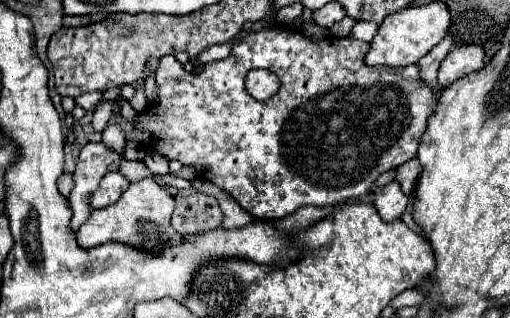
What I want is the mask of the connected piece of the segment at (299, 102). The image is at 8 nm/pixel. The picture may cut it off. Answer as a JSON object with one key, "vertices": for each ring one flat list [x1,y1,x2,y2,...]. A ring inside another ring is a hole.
{"vertices":[[272,26,260,32,246,32,238,42,232,44,232,54,224,60,214,60,208,62,200,74,194,72,186,72,184,65,181,64,174,56,164,56,160,58,160,66,156,70,156,82,158,82,158,102,154,104,154,108,150,106,138,120,136,126,126,124,122,118,120,126,126,134,126,140,136,140,138,144,144,144,144,148,148,150,156,150,162,156,166,156,168,160,180,160,184,166,194,166,198,172,198,178,204,178,212,184,216,184,218,188,226,190,248,214,252,214,258,220,280,220,284,216,294,214,298,208,302,206,316,206,316,208,326,208,326,206,336,206,342,204,346,200,354,200,354,198,362,198,370,192,372,184,376,182,376,178,390,170,390,168,398,168,400,164,404,164,406,160,412,160,418,152,418,144,420,144,420,136,426,130,428,118,436,112,438,106,438,92,434,88,430,88,422,78,420,78,420,68,418,64,410,64,406,68,400,68,400,72,396,72,394,68,388,66,366,66,364,64,364,56,370,50,370,44,354,40,354,38,326,38,320,42,310,40,308,36,304,36,300,30,288,28,288,26],[256,68,266,68,272,74,278,76,280,80,280,90,268,100,268,102,260,102,256,98,252,98,246,88,244,88,244,78,250,70]]}

